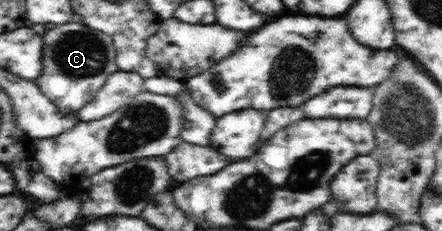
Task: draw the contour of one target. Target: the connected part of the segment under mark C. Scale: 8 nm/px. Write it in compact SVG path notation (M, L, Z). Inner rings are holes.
M65 23L43 35L43 72L34 79L43 95L51 98L61 114L77 114L92 101L109 75L119 71L112 38L86 24Z

